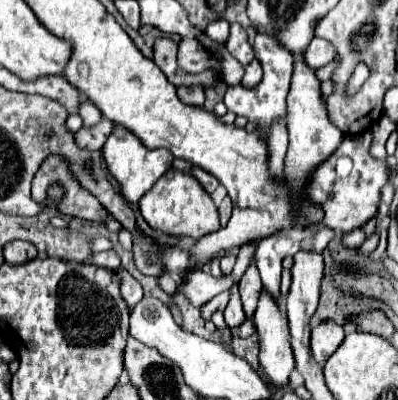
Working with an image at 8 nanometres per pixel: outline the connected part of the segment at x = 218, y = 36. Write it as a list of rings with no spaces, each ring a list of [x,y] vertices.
[[[215,19],[215,21],[211,21],[211,23],[207,25],[207,29],[205,29],[205,35],[207,35],[209,39],[213,39],[215,43],[225,45],[225,41],[227,41],[227,37],[229,37],[229,23],[227,23],[225,19]]]

